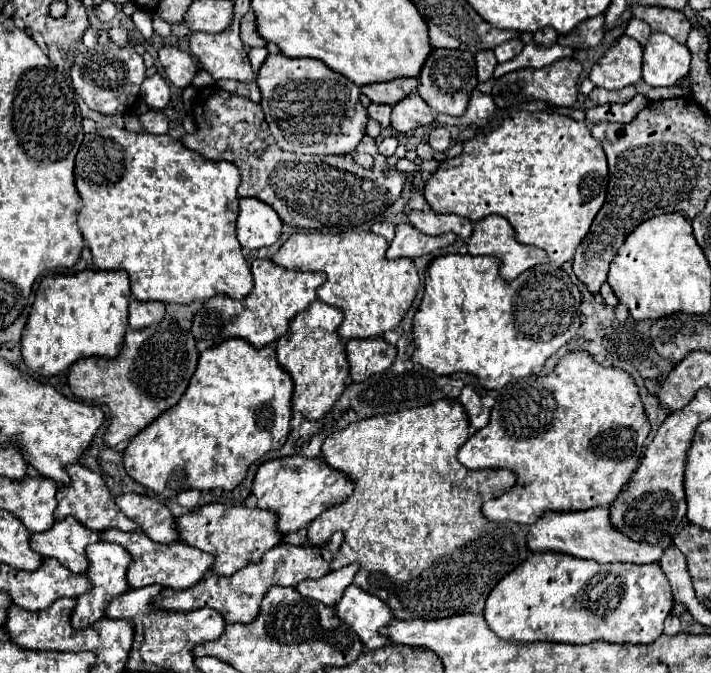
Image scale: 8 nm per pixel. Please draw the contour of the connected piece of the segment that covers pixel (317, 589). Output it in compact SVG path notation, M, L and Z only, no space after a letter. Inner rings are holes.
M349 564L341 570L335 570L335 572L329 572L325 578L321 580L309 580L309 582L301 582L297 586L299 594L301 596L307 596L307 598L313 598L313 600L319 600L327 606L333 606L335 602L341 600L341 594L347 590L347 586L353 584L353 578L357 574L359 566L357 564Z

